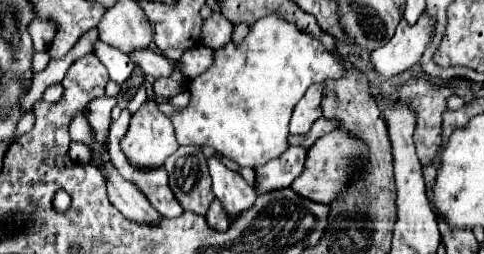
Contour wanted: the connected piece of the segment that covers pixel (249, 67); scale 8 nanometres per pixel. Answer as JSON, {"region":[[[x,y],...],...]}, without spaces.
{"region":[[[263,17],[255,23],[247,39],[239,45],[227,43],[227,47],[215,51],[215,63],[199,77],[187,83],[191,101],[187,107],[175,107],[170,103],[158,104],[173,123],[179,145],[209,145],[223,157],[229,157],[239,167],[261,167],[263,163],[279,157],[289,147],[289,119],[297,101],[305,95],[307,87],[325,79],[337,79],[341,65],[337,59],[313,37],[299,31],[295,25],[279,17]]]}

